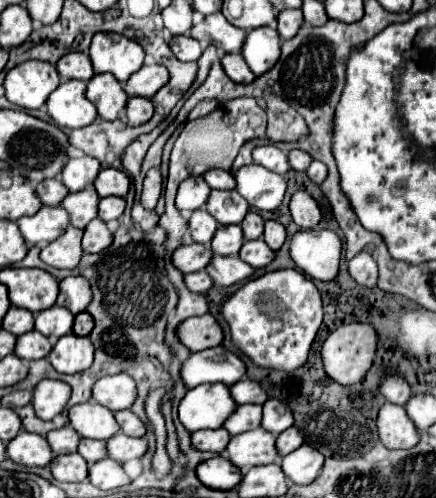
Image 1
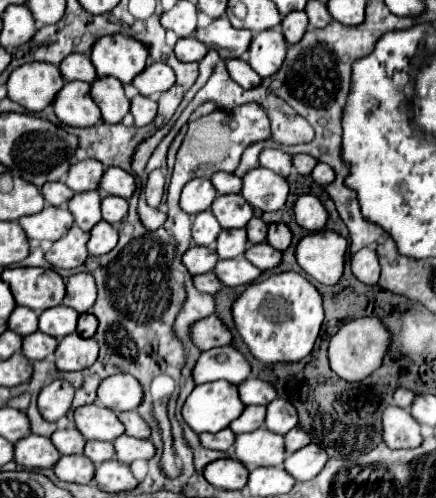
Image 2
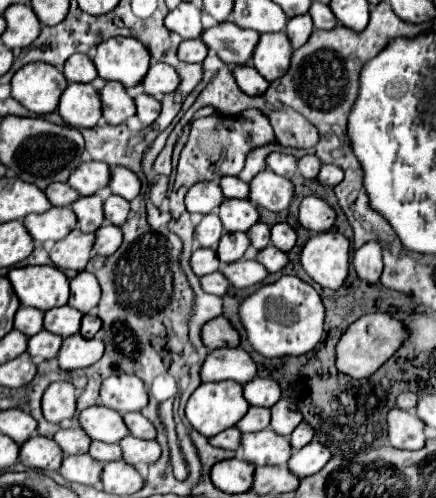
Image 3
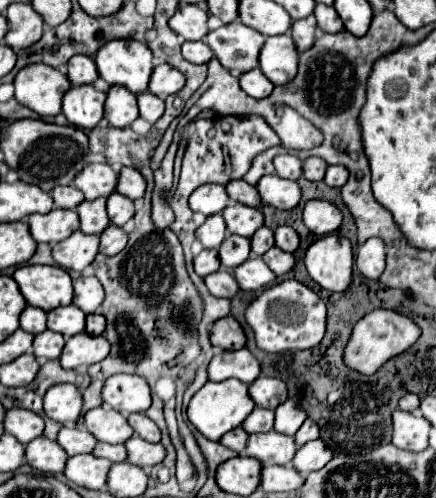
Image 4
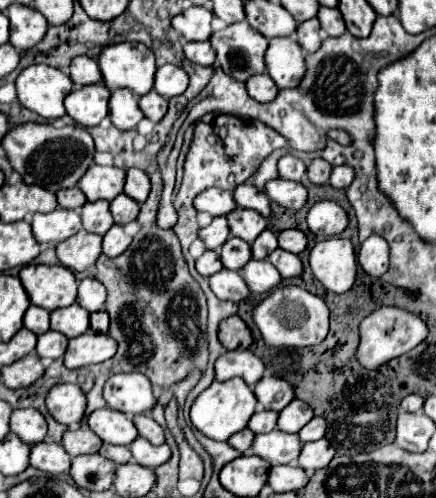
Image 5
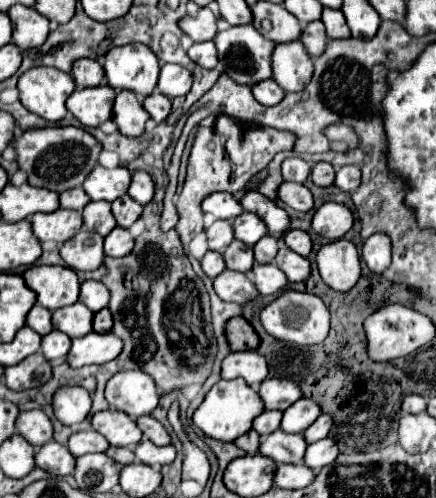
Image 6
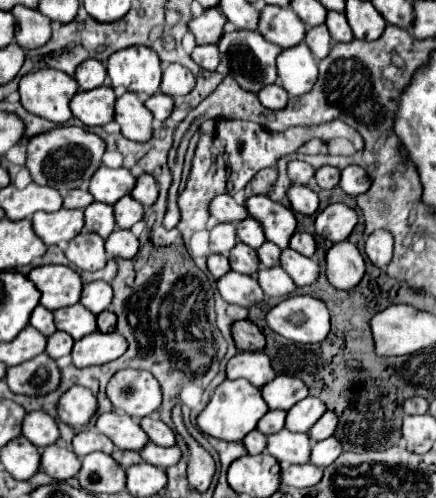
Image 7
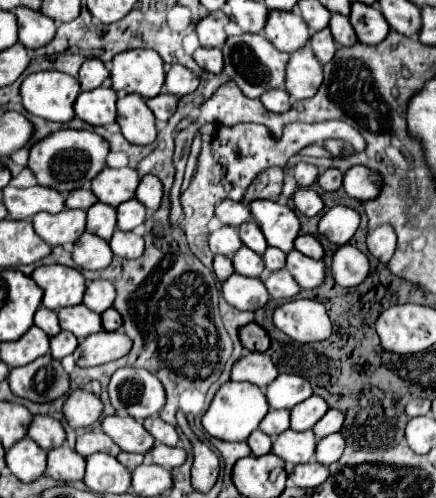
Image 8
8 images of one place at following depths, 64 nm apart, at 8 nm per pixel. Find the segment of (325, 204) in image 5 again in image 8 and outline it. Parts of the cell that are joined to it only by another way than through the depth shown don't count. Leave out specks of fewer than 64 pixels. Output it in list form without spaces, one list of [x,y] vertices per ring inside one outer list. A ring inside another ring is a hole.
[[[334,206],[320,218],[318,232],[326,236],[332,244],[340,246],[350,242],[358,224],[360,224],[360,216],[356,210],[346,206]]]

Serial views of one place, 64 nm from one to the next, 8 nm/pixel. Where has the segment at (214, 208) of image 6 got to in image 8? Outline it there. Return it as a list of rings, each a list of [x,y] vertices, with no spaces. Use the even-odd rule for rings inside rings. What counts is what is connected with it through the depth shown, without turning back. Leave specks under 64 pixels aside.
[[[222,200],[216,204],[216,218],[222,224],[228,226],[238,226],[242,222],[246,222],[250,216],[248,206],[244,206],[242,202],[234,202],[234,200]]]

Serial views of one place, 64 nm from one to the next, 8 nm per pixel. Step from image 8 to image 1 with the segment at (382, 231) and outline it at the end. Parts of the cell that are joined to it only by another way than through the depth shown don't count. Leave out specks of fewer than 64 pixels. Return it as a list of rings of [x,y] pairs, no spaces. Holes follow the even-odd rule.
[[[360,252],[352,260],[348,260],[348,272],[360,286],[366,286],[366,288],[376,286],[378,268],[376,268],[374,258],[368,252]]]

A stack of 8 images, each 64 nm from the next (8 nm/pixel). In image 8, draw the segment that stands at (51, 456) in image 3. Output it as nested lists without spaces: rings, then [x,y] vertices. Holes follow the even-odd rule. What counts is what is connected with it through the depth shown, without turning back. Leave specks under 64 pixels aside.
[[[52,448],[48,450],[48,466],[46,466],[46,474],[52,476],[58,482],[72,482],[72,480],[82,480],[84,474],[84,458],[66,448]]]

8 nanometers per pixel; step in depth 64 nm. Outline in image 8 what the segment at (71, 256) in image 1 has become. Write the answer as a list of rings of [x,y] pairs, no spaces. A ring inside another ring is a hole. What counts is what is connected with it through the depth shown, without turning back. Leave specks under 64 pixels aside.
[[[84,232],[76,242],[72,250],[72,260],[78,268],[84,270],[102,270],[112,262],[112,250],[108,248],[108,242],[102,240],[96,234]]]

